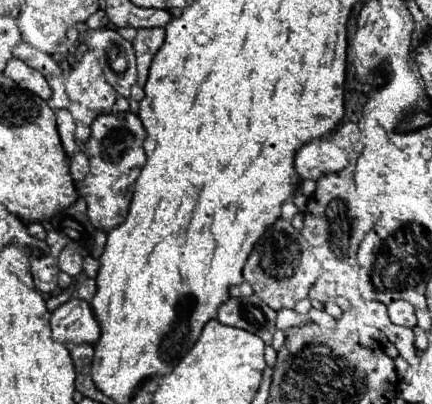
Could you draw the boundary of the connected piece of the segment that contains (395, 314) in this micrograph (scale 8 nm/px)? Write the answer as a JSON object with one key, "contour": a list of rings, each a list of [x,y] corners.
{"contour":[[[398,299],[398,301],[392,301],[388,305],[388,315],[390,319],[396,323],[396,325],[404,325],[404,327],[414,327],[416,325],[416,317],[414,317],[414,307],[404,301],[404,299]]]}

